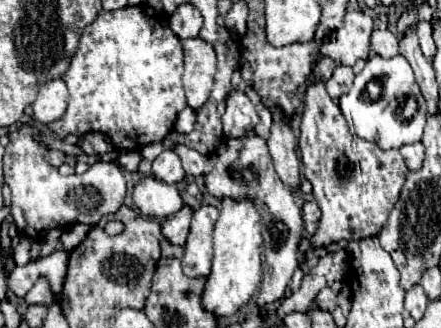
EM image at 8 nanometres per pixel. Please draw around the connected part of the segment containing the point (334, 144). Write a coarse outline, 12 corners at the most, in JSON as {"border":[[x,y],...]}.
{"border":[[323,83],[299,151],[323,211],[311,245],[377,235],[407,165],[351,133]]}

